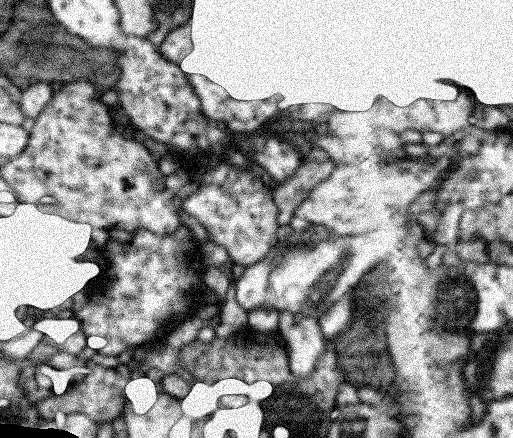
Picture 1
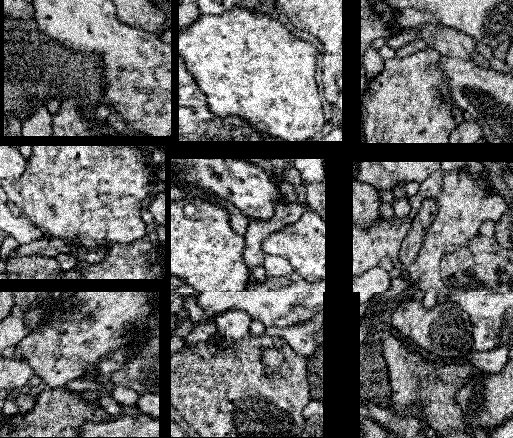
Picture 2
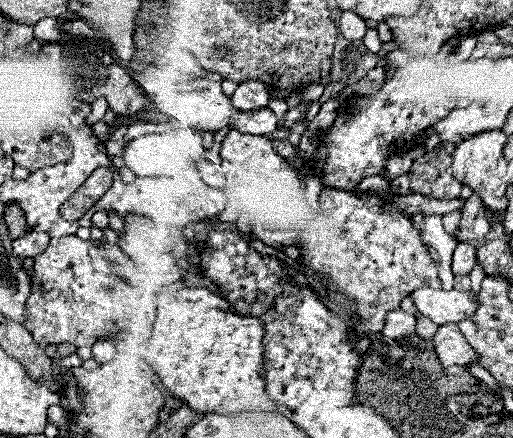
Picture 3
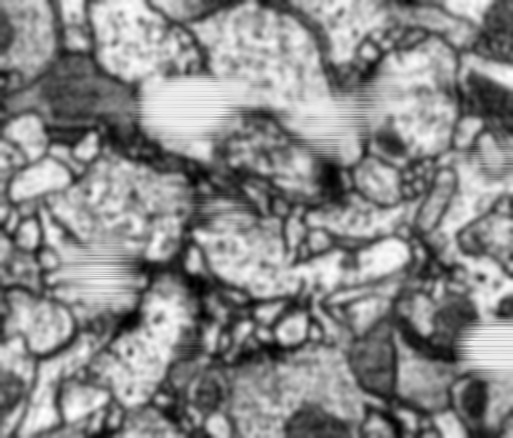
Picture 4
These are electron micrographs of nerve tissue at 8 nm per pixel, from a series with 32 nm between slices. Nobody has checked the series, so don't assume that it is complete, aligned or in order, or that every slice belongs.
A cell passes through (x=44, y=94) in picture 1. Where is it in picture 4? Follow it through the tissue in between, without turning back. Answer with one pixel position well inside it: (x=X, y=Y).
(x=87, y=148)

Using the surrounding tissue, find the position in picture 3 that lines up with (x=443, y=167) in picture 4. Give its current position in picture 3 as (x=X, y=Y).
(x=67, y=222)

